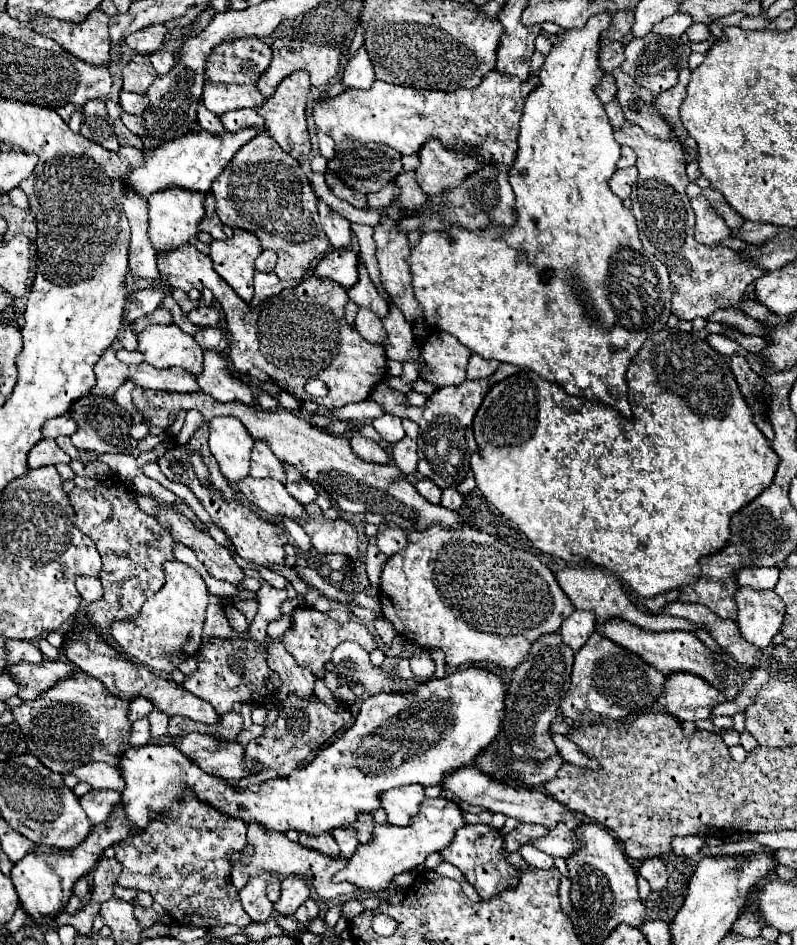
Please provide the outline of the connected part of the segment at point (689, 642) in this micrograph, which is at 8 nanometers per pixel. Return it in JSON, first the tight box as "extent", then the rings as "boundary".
{"extent":[595,618,719,686],"boundary":[[[613,618],[613,620],[607,620],[603,624],[595,622],[595,630],[605,634],[605,638],[615,640],[615,644],[619,644],[621,648],[627,648],[629,652],[641,656],[647,664],[653,664],[653,668],[657,668],[663,674],[693,672],[693,674],[701,676],[703,680],[707,680],[713,686],[719,684],[717,682],[719,680],[717,670],[713,668],[713,662],[709,660],[709,650],[691,632],[681,632],[681,630],[675,630],[675,632],[649,632],[649,630],[643,630],[643,628],[639,628],[639,626],[635,626],[627,620],[621,620],[621,618]]]}

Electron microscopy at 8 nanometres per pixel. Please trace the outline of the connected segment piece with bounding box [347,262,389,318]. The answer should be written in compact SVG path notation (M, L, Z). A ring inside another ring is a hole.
M363 262L359 264L359 282L353 288L349 288L347 294L349 294L351 302L355 302L359 308L373 310L379 318L385 318L389 312L389 304L379 296L379 292L373 286Z

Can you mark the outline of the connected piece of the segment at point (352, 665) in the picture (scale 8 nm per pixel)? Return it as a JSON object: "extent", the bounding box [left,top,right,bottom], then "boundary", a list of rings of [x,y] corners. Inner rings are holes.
{"extent":[333,642,399,694],"boundary":[[[343,642],[333,650],[333,664],[337,664],[337,674],[345,682],[361,682],[369,694],[397,692],[399,680],[383,668],[369,662],[369,652],[359,644]]]}

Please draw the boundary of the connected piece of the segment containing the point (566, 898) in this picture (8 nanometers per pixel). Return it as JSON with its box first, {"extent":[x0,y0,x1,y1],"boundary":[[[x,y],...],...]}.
{"extent":[559,876,571,914],"boundary":[[[561,876],[560,886],[559,886],[559,899],[561,908],[571,914],[571,898],[570,898],[571,880],[567,876]]]}

